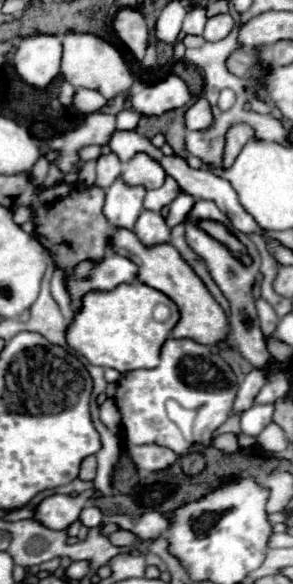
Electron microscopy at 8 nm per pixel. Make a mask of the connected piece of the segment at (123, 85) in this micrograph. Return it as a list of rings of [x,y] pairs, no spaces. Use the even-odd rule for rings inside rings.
[[[68,33],[64,35],[64,55],[62,55],[62,75],[72,83],[74,87],[86,87],[100,91],[106,99],[114,99],[122,93],[126,93],[134,79],[124,63],[118,49],[114,49],[104,39],[90,35],[90,33]]]

